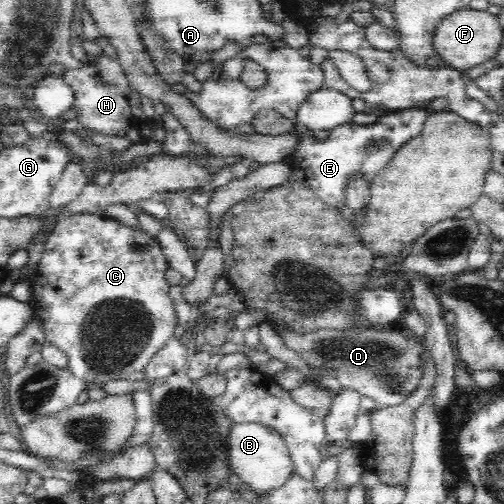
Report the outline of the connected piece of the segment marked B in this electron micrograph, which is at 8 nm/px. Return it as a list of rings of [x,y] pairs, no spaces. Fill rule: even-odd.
[[[233,423],[230,434],[226,438],[226,451],[228,451],[228,467],[233,477],[237,481],[240,479],[257,495],[265,495],[268,492],[274,492],[276,488],[282,488],[295,472],[295,466],[284,439],[278,432],[260,423]]]

